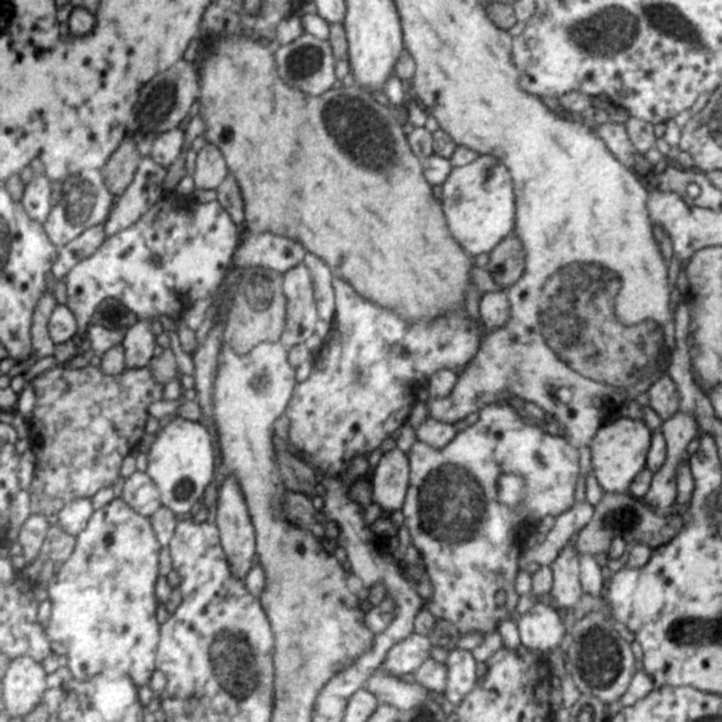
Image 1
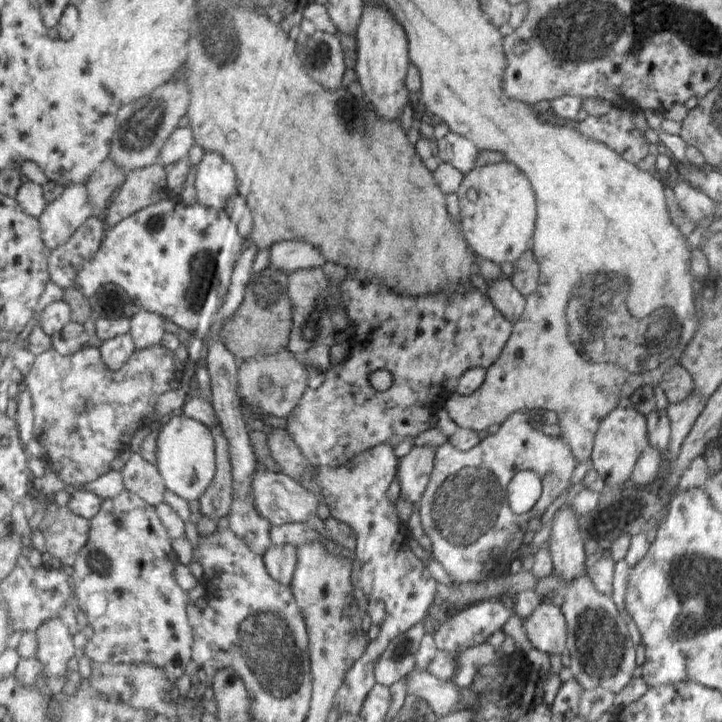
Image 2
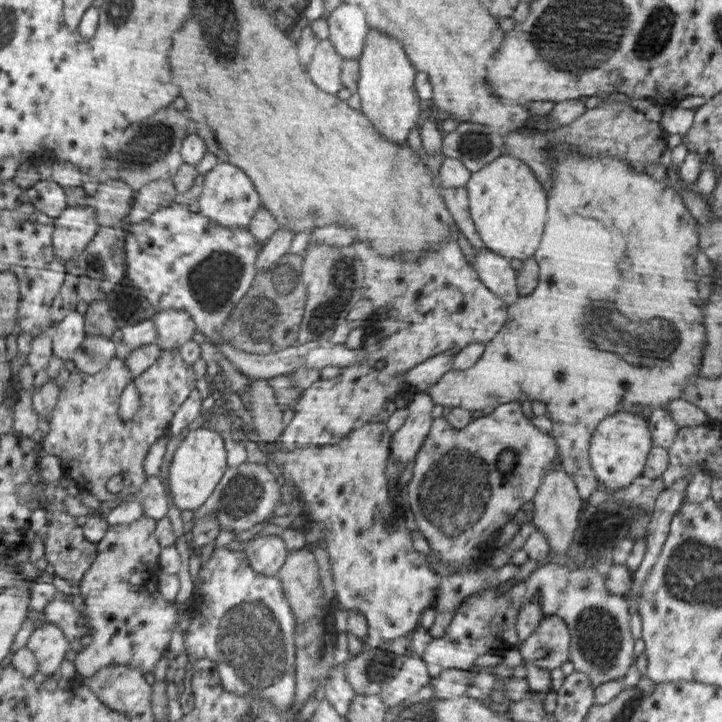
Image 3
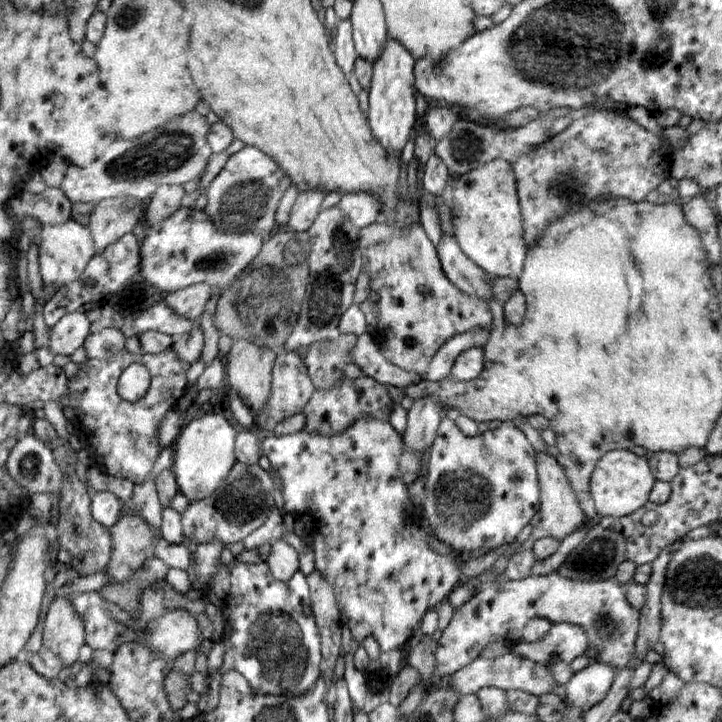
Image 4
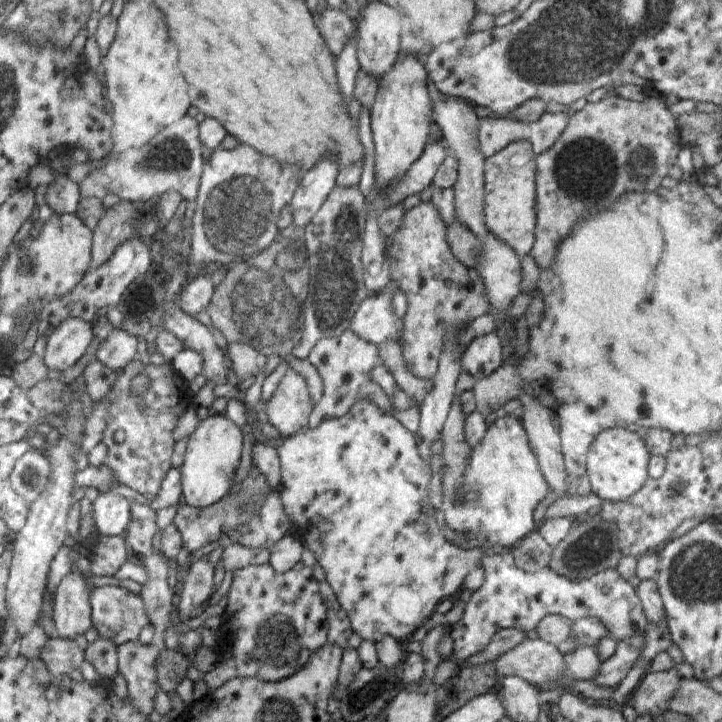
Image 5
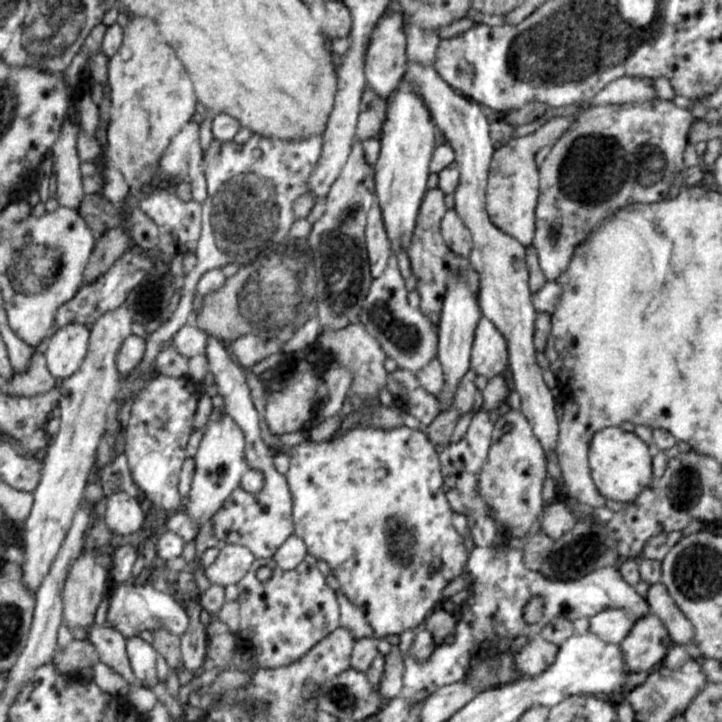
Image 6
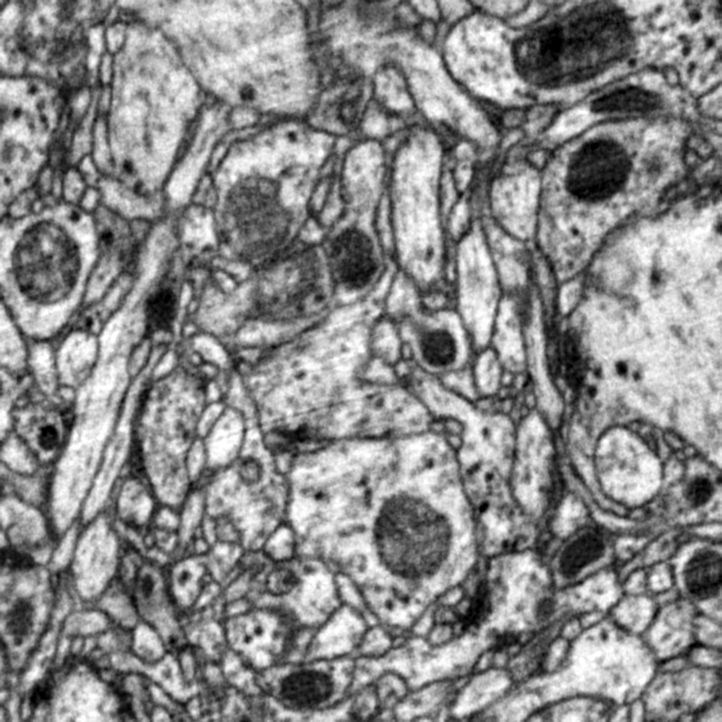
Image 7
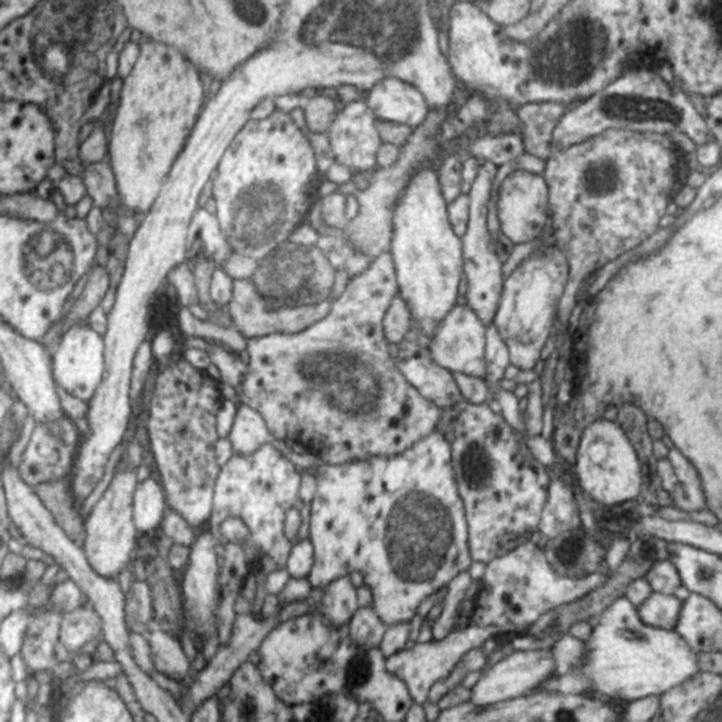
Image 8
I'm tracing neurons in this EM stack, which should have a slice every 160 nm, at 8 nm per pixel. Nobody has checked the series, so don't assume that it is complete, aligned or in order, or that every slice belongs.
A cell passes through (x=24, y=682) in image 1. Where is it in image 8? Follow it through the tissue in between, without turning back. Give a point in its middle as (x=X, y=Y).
(x=110, y=532)

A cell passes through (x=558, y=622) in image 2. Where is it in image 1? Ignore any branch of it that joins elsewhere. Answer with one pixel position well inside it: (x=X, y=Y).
(x=541, y=630)

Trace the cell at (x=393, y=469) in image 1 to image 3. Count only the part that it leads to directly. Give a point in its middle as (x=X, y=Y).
(x=409, y=440)

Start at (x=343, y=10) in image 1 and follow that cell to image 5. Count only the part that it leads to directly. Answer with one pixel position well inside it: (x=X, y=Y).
(x=378, y=40)

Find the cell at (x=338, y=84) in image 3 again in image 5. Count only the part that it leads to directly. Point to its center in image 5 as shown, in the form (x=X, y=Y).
(x=337, y=28)

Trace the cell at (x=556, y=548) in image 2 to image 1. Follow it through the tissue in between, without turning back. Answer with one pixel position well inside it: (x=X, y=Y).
(x=567, y=571)

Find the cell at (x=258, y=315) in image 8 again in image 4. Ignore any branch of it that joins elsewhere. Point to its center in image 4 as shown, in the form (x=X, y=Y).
(x=249, y=369)

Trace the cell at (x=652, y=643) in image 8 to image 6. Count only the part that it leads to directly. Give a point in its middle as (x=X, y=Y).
(x=585, y=665)

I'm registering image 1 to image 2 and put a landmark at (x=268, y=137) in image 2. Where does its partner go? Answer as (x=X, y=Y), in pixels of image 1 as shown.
(x=263, y=134)

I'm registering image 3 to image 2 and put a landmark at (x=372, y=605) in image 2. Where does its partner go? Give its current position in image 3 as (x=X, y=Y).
(x=351, y=607)

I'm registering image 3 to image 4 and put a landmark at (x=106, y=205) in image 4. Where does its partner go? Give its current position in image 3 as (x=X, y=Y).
(x=108, y=199)

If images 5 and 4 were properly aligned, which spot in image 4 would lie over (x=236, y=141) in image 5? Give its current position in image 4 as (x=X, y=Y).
(x=255, y=141)

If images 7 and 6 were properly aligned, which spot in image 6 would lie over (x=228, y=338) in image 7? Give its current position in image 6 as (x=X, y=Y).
(x=230, y=338)

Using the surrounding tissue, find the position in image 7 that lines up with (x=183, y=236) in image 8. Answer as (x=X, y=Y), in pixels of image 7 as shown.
(x=194, y=236)

